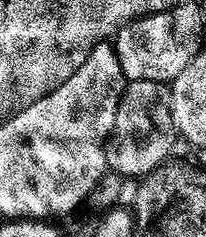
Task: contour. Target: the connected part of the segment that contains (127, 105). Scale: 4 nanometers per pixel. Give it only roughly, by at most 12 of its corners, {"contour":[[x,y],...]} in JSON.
{"contour":[[128,81],[105,145],[110,172],[144,177],[173,147],[155,81]]}

